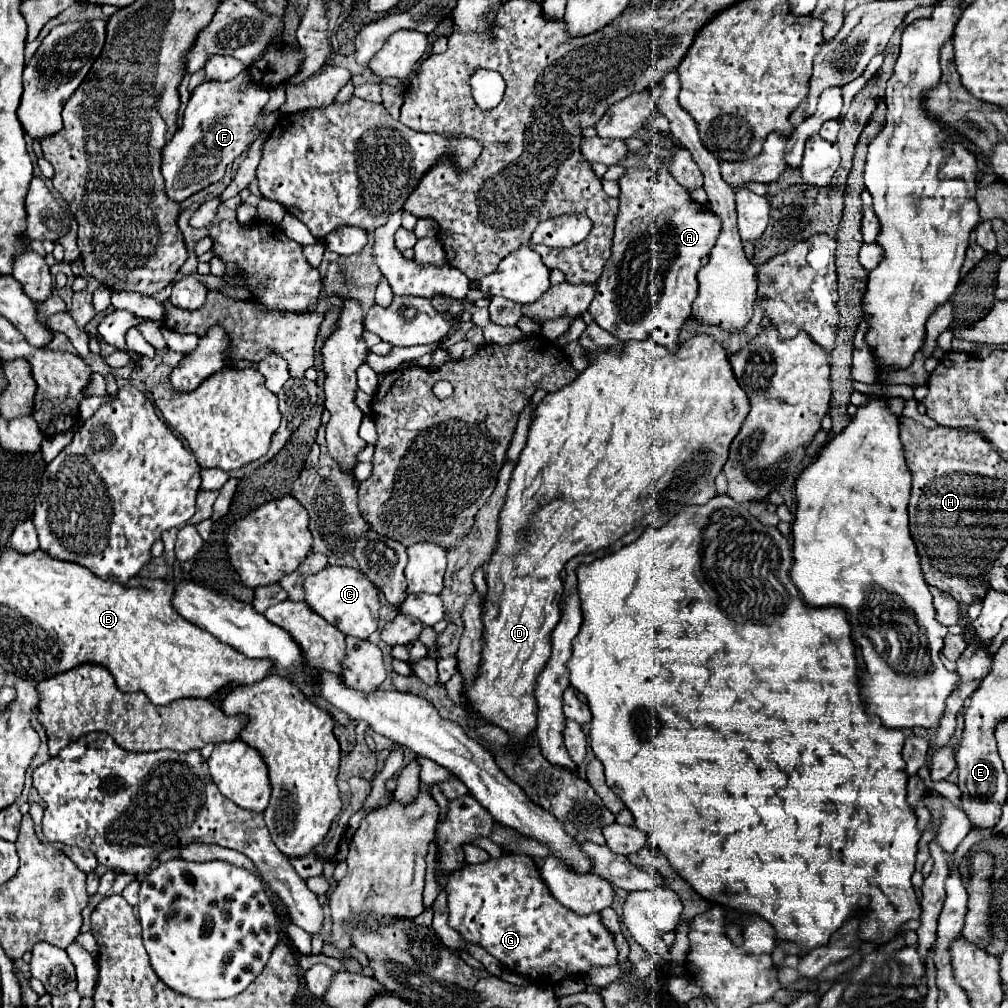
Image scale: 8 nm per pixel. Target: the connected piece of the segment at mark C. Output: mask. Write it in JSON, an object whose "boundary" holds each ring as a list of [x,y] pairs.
{"boundary":[[[326,566],[324,570],[308,576],[304,580],[304,588],[304,600],[308,602],[308,606],[340,632],[356,638],[368,638],[378,628],[380,590],[360,570],[348,566]]]}

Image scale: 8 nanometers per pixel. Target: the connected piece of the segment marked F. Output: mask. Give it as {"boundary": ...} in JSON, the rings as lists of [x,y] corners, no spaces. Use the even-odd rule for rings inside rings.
{"boundary":[[[244,68],[236,78],[226,80],[226,82],[216,82],[216,80],[204,80],[202,84],[198,84],[190,96],[190,102],[186,106],[184,112],[184,122],[178,128],[178,132],[174,134],[174,138],[166,144],[166,150],[162,150],[162,176],[166,180],[166,194],[172,200],[186,200],[192,194],[200,192],[202,188],[216,184],[222,180],[226,166],[240,156],[248,144],[252,144],[262,132],[274,128],[278,114],[270,114],[266,118],[260,116],[260,110],[266,106],[268,102],[268,88],[256,84],[252,80],[252,74],[248,68]]]}

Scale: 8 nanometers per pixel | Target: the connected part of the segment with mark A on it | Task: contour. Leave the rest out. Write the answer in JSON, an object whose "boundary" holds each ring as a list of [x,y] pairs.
{"boundary":[[[668,162],[658,172],[644,168],[628,168],[618,180],[620,184],[620,212],[616,216],[616,234],[612,244],[612,256],[604,266],[600,280],[596,282],[596,294],[588,308],[594,322],[614,334],[618,340],[646,340],[652,338],[660,346],[678,348],[678,330],[682,322],[692,314],[692,302],[698,294],[698,270],[702,258],[710,254],[714,242],[720,236],[722,220],[706,206],[694,202],[690,192],[680,186],[670,170]]]}

